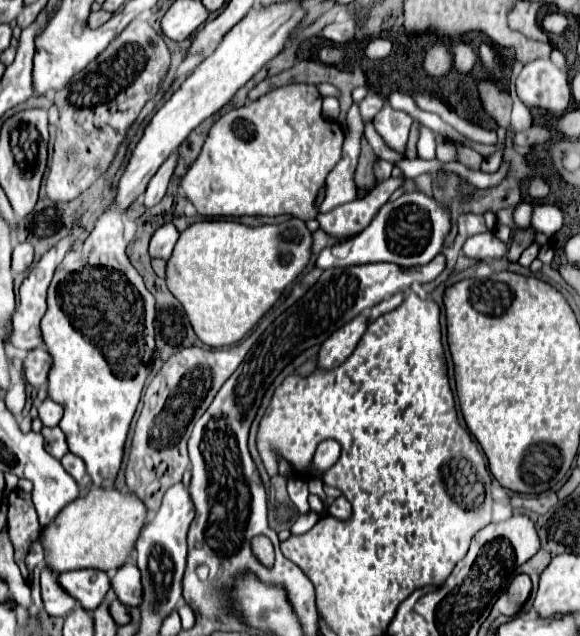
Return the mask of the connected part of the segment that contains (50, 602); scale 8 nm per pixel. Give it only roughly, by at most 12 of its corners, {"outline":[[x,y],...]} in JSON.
{"outline":[[42,571],[42,603],[52,617],[66,617],[76,601],[56,585],[56,573]]}

